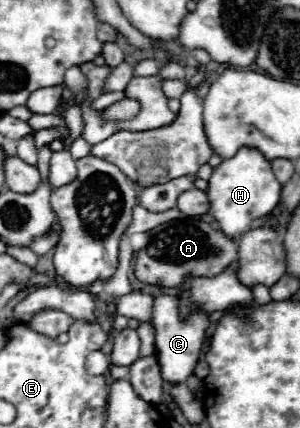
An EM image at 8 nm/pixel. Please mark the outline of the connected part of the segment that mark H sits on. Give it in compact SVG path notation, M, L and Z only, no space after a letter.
M243 147L235 157L223 159L209 177L207 197L209 197L209 215L217 221L223 235L229 239L241 237L253 225L253 221L265 217L275 209L281 199L281 183L271 171L271 163L255 147Z

